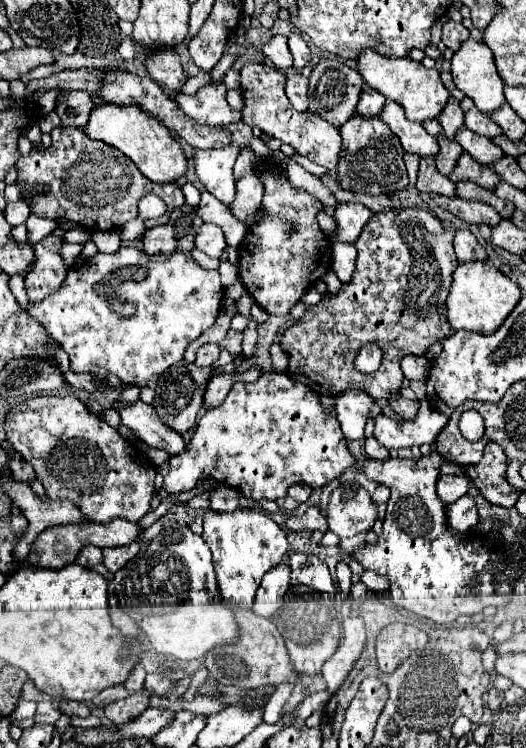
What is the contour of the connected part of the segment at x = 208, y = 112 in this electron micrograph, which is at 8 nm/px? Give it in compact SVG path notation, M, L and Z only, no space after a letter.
M226 54L220 64L214 68L214 72L210 74L212 82L202 86L196 94L192 96L184 96L178 94L176 102L178 106L196 122L200 124L208 124L208 126L216 126L216 128L226 128L232 122L240 122L240 112L230 110L224 94L226 94L226 86L222 84L222 78L226 74L226 70L234 64L236 56Z

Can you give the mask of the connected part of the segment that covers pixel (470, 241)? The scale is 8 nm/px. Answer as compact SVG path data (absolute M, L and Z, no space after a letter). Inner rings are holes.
M464 228L464 230L456 230L454 236L454 250L460 262L470 262L470 260L486 260L486 250L484 246L476 240L476 236Z

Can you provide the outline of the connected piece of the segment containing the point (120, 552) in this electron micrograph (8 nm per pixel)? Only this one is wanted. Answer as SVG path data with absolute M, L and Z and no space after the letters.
M128 544L124 548L104 548L104 566L114 574L118 572L130 558L138 554L138 544Z

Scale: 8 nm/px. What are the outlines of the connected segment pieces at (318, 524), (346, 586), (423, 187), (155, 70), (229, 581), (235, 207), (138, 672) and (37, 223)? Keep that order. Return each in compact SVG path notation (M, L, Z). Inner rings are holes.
M310 506L306 510L306 514L301 517L290 517L285 523L284 527L290 528L290 530L320 530L320 532L326 532L328 530L328 524L326 520L322 518L320 513L320 506Z
M340 562L340 564L336 564L336 578L338 578L338 588L340 588L340 592L344 594L344 596L348 596L350 594L350 576L352 576L352 572L350 572L350 568L344 564L344 562Z
M422 158L420 160L420 172L418 172L416 188L420 192L442 194L442 196L448 196L448 198L456 198L456 184L450 178L436 172L436 166L434 166L432 158Z
M168 48L168 52L156 52L156 56L144 56L144 66L158 84L176 92L186 80L184 70L180 66L180 56L174 48Z
M208 510L204 512L202 538L212 550L216 580L224 602L236 604L242 608L244 606L248 608L248 605L253 604L256 589L260 585L264 572L280 564L280 560L284 560L288 552L288 540L282 528L268 514L258 510L236 510L230 514Z
M256 172L242 176L236 182L236 200L230 206L232 214L244 222L246 216L256 212L262 196L264 196L264 184L260 184L260 176L256 176Z
M138 662L136 668L130 672L128 680L124 682L124 686L126 686L130 692L138 692L138 690L144 686L144 676L146 676L146 670L144 670L142 662Z
M30 214L28 222L26 222L26 228L28 228L28 246L38 244L44 236L48 236L50 232L54 232L56 226L58 224L54 220L46 220L46 218L38 218L38 216Z

